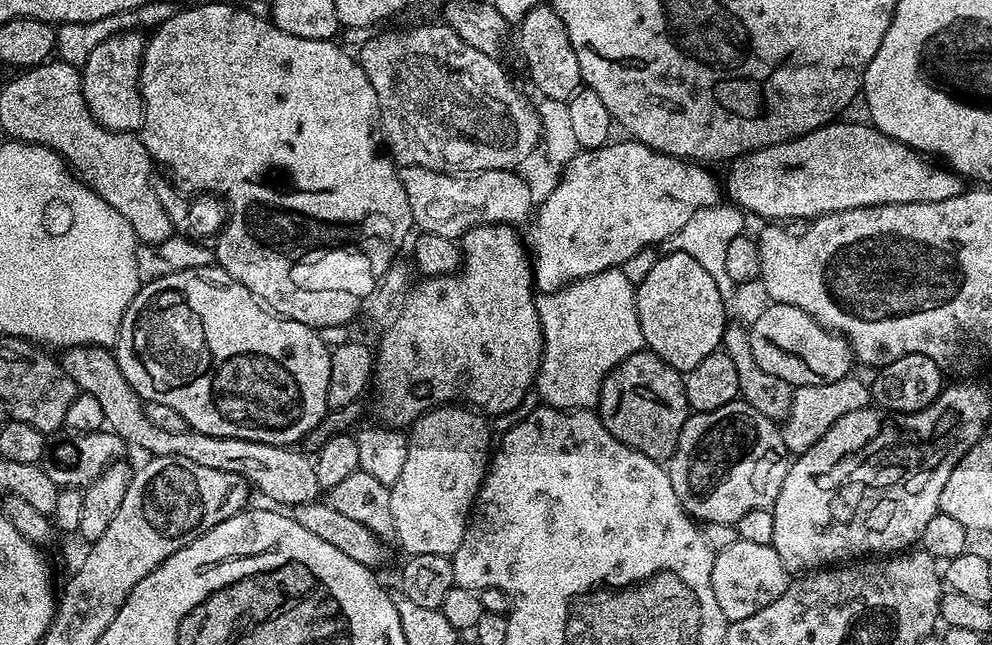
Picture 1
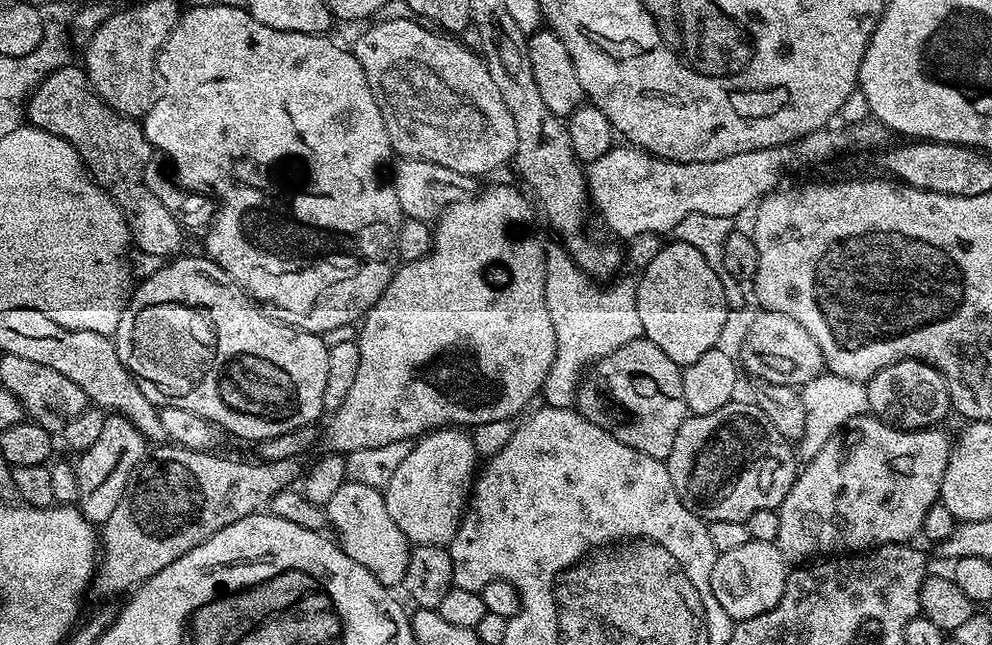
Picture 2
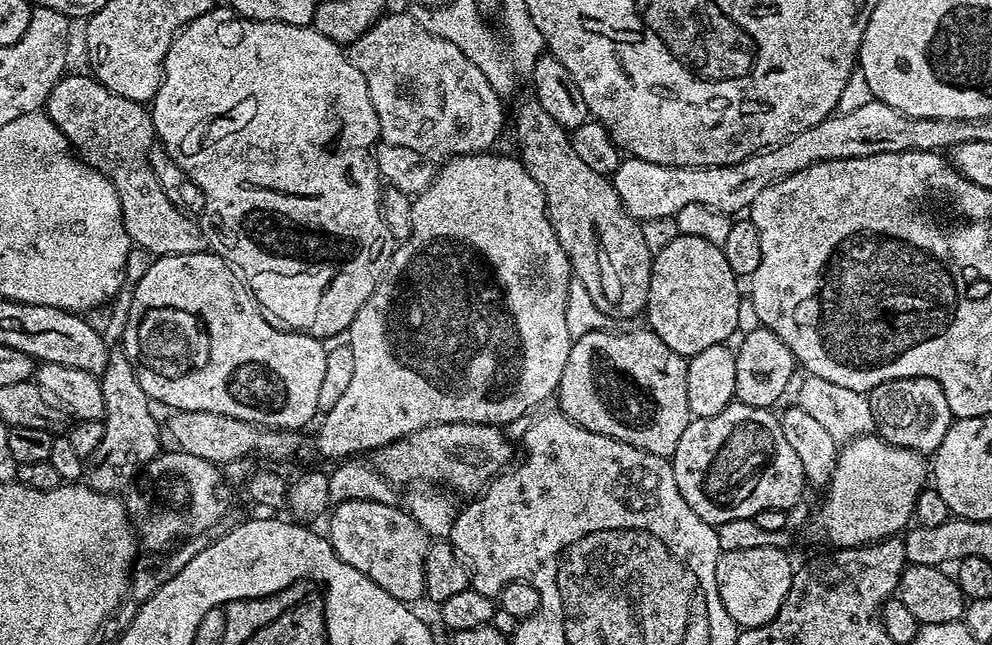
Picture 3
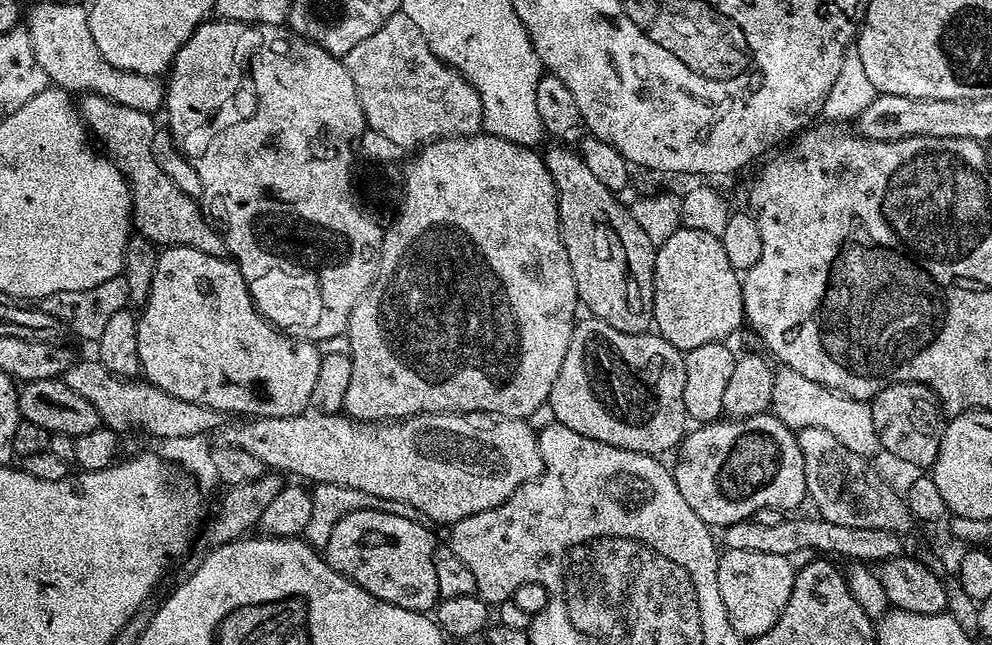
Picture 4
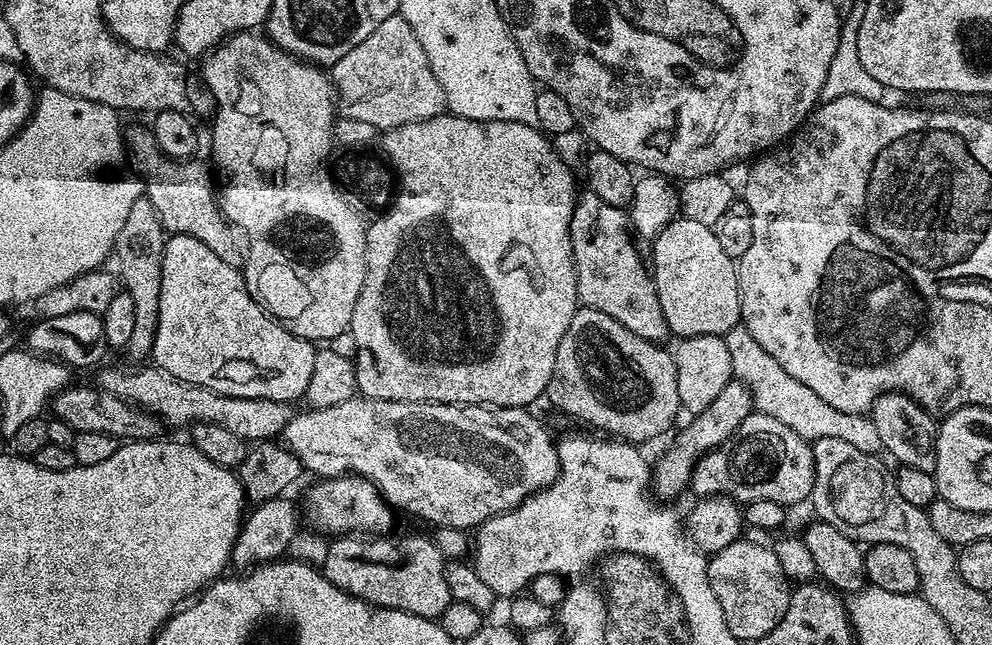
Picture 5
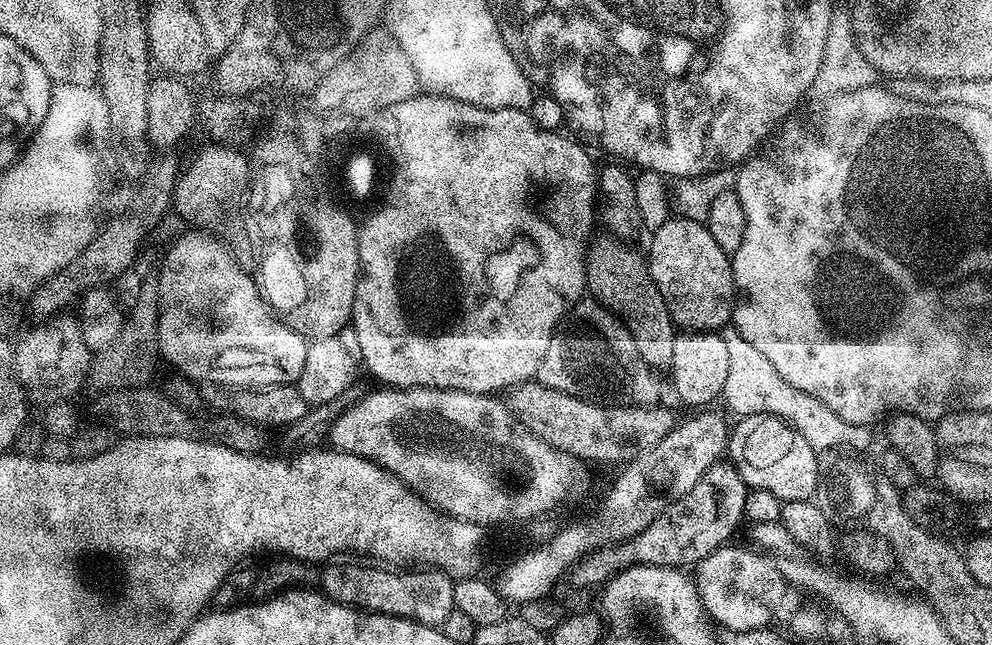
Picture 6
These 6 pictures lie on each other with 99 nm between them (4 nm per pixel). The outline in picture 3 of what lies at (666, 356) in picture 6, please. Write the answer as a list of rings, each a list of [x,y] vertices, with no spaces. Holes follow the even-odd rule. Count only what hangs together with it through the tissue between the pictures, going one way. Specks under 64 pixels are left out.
[[[535,98],[522,101],[516,108],[516,148],[518,159],[524,163],[534,182],[542,186],[548,221],[556,232],[558,242],[562,242],[562,250],[566,250],[571,275],[586,288],[594,305],[606,317],[636,316],[639,312],[641,315],[648,307],[653,254],[647,249],[641,225],[622,206],[611,179],[598,174],[598,170],[590,170],[590,166],[574,154],[569,129],[558,126],[558,122],[542,110]]]

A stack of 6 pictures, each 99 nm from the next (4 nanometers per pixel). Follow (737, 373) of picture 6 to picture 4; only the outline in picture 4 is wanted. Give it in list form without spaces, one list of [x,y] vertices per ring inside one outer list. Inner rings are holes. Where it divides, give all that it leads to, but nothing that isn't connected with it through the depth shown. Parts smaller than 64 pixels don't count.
[[[777,367],[772,373],[774,388],[772,390],[771,415],[777,416],[787,428],[817,428],[826,430],[826,434],[834,434],[846,450],[865,458],[872,458],[875,452],[881,451],[878,430],[874,430],[874,414],[872,405],[867,400],[855,400],[843,396],[841,392],[830,390],[818,382],[810,382],[798,370]]]

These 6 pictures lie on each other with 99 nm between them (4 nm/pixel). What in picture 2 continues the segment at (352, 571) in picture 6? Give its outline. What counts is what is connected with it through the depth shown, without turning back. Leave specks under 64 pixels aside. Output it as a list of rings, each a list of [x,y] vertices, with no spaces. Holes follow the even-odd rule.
[[[347,479],[330,498],[326,513],[327,523],[332,528],[336,527],[335,539],[347,556],[354,558],[358,566],[366,566],[366,570],[370,570],[370,574],[374,574],[374,578],[387,588],[395,589],[403,585],[412,548],[406,534],[402,534],[394,518],[390,518],[381,489]]]

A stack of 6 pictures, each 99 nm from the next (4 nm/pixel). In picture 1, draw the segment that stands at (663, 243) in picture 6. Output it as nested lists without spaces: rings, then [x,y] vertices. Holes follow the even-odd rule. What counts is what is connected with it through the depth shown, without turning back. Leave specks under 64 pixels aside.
[[[671,250],[665,251],[650,266],[650,274],[636,287],[638,321],[647,351],[654,353],[674,371],[686,374],[712,352],[721,347],[724,339],[724,308],[726,302],[714,286],[714,278],[690,258]]]

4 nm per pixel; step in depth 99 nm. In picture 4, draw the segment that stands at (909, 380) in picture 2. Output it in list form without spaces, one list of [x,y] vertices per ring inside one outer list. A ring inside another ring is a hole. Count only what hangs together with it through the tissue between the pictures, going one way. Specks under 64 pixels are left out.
[[[898,382],[897,384],[891,384],[882,389],[877,396],[872,397],[870,401],[872,405],[872,413],[874,414],[874,430],[878,430],[878,438],[880,439],[880,447],[886,453],[889,452],[896,460],[901,460],[904,464],[913,464],[916,467],[916,470],[928,470],[931,469],[932,465],[935,464],[936,459],[938,458],[938,450],[940,449],[940,440],[944,437],[944,426],[945,421],[940,420],[942,417],[941,409],[938,407],[938,401],[936,395],[930,391],[928,385],[926,384],[915,384],[914,382]]]

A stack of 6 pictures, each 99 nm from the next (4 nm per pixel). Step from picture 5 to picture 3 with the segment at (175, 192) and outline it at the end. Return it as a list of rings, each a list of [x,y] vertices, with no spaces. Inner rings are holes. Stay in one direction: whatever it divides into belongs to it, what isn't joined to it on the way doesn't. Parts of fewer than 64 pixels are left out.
[[[65,74],[49,92],[46,114],[62,130],[80,159],[97,168],[114,186],[122,206],[126,234],[135,247],[150,252],[153,257],[194,254],[208,248],[199,223],[189,213],[173,206],[158,178],[154,178],[148,161],[148,151],[154,143],[152,113],[145,105],[114,94],[91,74]]]

